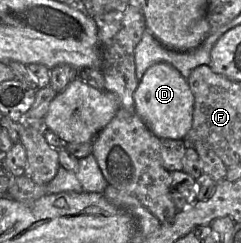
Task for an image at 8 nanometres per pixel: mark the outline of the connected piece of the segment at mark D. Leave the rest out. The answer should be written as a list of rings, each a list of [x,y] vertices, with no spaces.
[[[160,62],[149,67],[134,93],[135,111],[159,139],[184,140],[192,127],[194,97],[187,79],[172,65]]]

